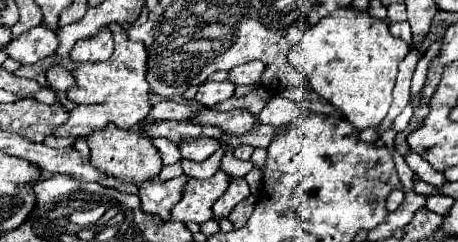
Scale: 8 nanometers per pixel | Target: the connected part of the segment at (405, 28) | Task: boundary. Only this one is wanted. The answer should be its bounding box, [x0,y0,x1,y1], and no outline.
[391,22,411,44]

